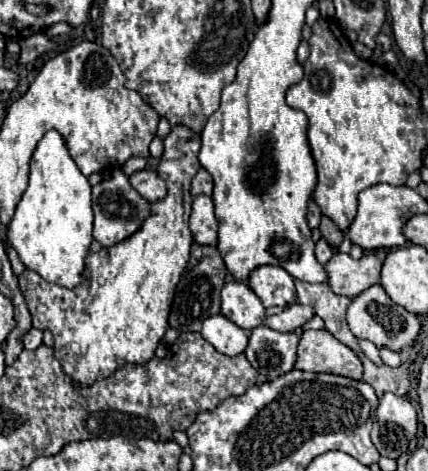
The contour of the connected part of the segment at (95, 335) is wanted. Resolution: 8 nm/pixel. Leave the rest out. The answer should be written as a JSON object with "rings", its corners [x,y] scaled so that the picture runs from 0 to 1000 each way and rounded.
{"rings":[[[414,268],[386,293],[386,323],[371,348],[371,374],[390,391],[390,416],[376,429],[353,433],[353,459],[334,476],[334,484],[306,505],[269,518],[259,527],[241,527],[227,539],[203,544],[203,594],[171,616],[133,611],[114,603],[91,582],[58,573],[44,586],[44,611],[63,637],[77,696],[119,701],[129,718],[129,756],[143,769],[147,790],[185,820],[213,820],[217,811],[259,798],[273,781],[292,773],[339,773],[362,756],[362,739],[381,722],[395,688],[395,654],[404,641],[409,607],[423,590],[423,577],[442,552],[442,527],[451,518],[451,501],[442,493],[442,454],[446,454],[446,412],[442,391],[446,378],[465,361],[460,323],[465,323],[465,289],[451,289],[442,272]]]}

